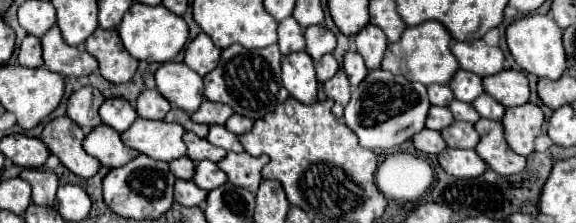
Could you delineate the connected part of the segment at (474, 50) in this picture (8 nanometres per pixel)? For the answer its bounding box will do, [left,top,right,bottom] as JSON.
[452,39,504,77]

